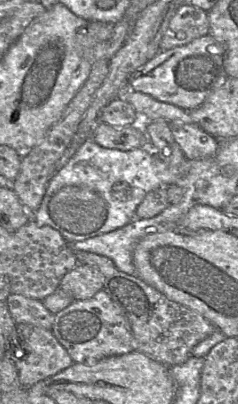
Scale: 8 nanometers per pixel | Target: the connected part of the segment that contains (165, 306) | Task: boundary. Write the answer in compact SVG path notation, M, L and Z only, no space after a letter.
M89 252L74 253L79 264L95 266L103 274L103 289L128 320L135 351L172 368L186 362L192 356L192 349L216 331L216 327L200 314L169 300L138 276L120 271L108 257Z

